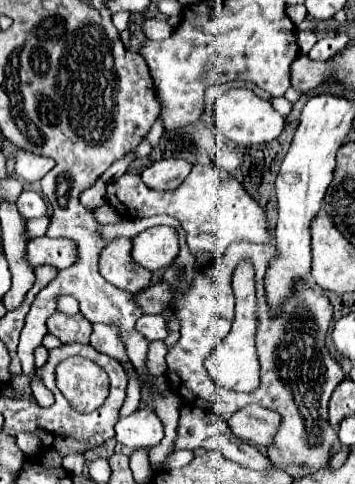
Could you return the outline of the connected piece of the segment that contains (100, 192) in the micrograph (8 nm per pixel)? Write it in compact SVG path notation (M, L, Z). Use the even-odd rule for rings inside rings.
M99 180L95 186L91 186L89 190L85 190L81 194L81 200L83 200L83 206L87 206L89 210L107 204L107 198L105 198L105 182Z

